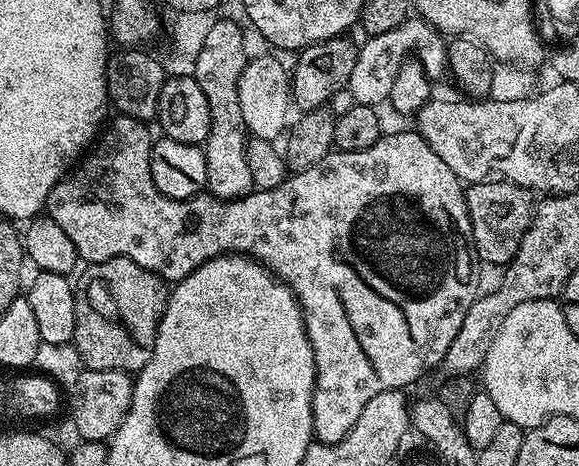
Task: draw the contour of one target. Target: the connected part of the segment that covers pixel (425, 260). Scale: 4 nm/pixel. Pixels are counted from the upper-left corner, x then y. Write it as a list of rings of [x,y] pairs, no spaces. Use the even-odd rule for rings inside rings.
[[[118,114],[118,115],[117,115],[117,116],[116,116],[116,118],[117,118],[117,119],[113,119],[113,118],[110,118],[110,119],[109,119],[109,120],[108,120],[108,123],[107,123],[107,126],[106,126],[106,127],[105,127],[105,128],[104,128],[104,130],[102,130],[102,131],[101,131],[101,132],[100,132],[100,135],[99,135],[99,138],[98,138],[98,139],[97,139],[97,140],[96,140],[96,142],[94,142],[94,143],[93,143],[93,144],[92,144],[92,147],[91,147],[91,150],[90,150],[90,151],[89,151],[89,152],[88,152],[88,154],[86,154],[86,155],[85,155],[85,156],[84,156],[84,158],[82,158],[82,159],[81,159],[81,160],[80,160],[80,162],[78,162],[78,163],[77,163],[77,164],[76,164],[76,166],[74,166],[74,167],[73,167],[73,168],[72,168],[72,170],[70,170],[70,171],[69,171],[69,172],[68,172],[68,173],[66,173],[66,174],[65,174],[65,176],[63,176],[63,177],[62,177],[62,178],[61,178],[61,180],[60,180],[60,181],[59,181],[59,182],[58,182],[58,183],[56,183],[56,184],[55,184],[55,185],[54,185],[54,187],[53,187],[53,188],[52,188],[52,189],[51,189],[51,193],[50,193],[50,194],[49,194],[49,196],[48,196],[48,197],[47,197],[47,201],[46,201],[46,202],[45,202],[45,206],[46,206],[46,208],[47,208],[47,215],[48,215],[48,218],[51,218],[51,219],[53,219],[53,220],[54,220],[54,221],[55,221],[55,225],[59,225],[59,229],[63,229],[63,233],[67,233],[67,237],[71,237],[71,245],[75,245],[75,249],[76,249],[76,250],[77,250],[77,253],[78,253],[78,256],[80,256],[80,258],[81,258],[81,259],[82,259],[82,260],[84,260],[84,262],[85,262],[85,263],[86,263],[86,264],[91,264],[91,263],[102,263],[102,262],[103,262],[103,261],[107,261],[107,260],[108,260],[108,259],[114,259],[114,258],[115,258],[115,257],[119,257],[119,256],[120,256],[120,255],[122,255],[122,256],[123,256],[123,257],[127,257],[127,258],[128,258],[128,259],[130,259],[130,260],[131,260],[131,261],[135,261],[135,265],[143,265],[143,269],[151,269],[151,273],[155,273],[155,274],[156,274],[156,275],[157,275],[157,276],[159,276],[159,278],[160,278],[160,279],[163,279],[163,280],[166,280],[166,281],[168,281],[168,282],[169,282],[169,283],[170,283],[170,284],[173,284],[173,285],[175,285],[175,284],[176,284],[176,283],[178,283],[178,282],[179,282],[179,281],[180,281],[180,279],[182,279],[182,278],[183,278],[183,277],[187,277],[187,276],[188,276],[188,275],[190,275],[190,274],[191,274],[191,273],[195,273],[195,269],[199,269],[199,265],[203,265],[203,264],[204,264],[204,263],[205,263],[205,262],[207,262],[207,261],[208,261],[208,259],[214,259],[214,258],[215,258],[215,257],[219,257],[219,256],[220,256],[220,255],[222,255],[222,254],[223,254],[223,253],[236,253],[236,254],[238,254],[238,255],[247,255],[247,256],[249,256],[249,258],[250,258],[250,259],[255,259],[255,260],[257,260],[257,262],[258,262],[258,263],[261,263],[261,264],[263,264],[263,266],[265,266],[265,267],[266,267],[266,268],[267,268],[267,270],[268,270],[268,271],[269,271],[269,272],[270,272],[270,273],[271,273],[271,274],[272,274],[272,275],[276,275],[276,276],[277,276],[277,278],[278,278],[278,279],[280,279],[280,280],[281,280],[281,282],[283,282],[283,283],[286,283],[286,284],[287,284],[287,285],[288,285],[288,286],[289,286],[289,287],[290,287],[290,288],[291,288],[291,290],[292,290],[292,291],[293,291],[293,295],[294,295],[294,296],[295,296],[295,298],[297,298],[297,303],[298,303],[298,305],[299,305],[299,306],[301,306],[301,315],[302,315],[302,317],[303,317],[303,318],[305,318],[305,332],[306,332],[306,333],[307,333],[307,337],[308,337],[308,338],[309,338],[309,340],[310,340],[310,341],[311,341],[311,349],[312,349],[312,350],[313,350],[313,356],[314,356],[314,357],[315,357],[315,369],[316,369],[316,370],[317,370],[317,376],[316,376],[316,377],[315,377],[315,385],[314,385],[314,386],[313,386],[313,434],[314,434],[314,436],[315,436],[315,439],[316,439],[316,442],[318,442],[318,443],[338,443],[338,442],[339,442],[339,441],[343,441],[343,437],[347,437],[347,436],[348,436],[348,435],[349,435],[349,430],[351,430],[351,429],[352,429],[352,427],[353,427],[353,426],[354,426],[354,425],[355,425],[355,421],[359,421],[359,413],[363,413],[363,405],[367,405],[367,401],[371,401],[371,397],[375,397],[375,389],[379,389],[379,393],[383,393],[383,392],[384,392],[384,391],[395,391],[395,390],[398,390],[398,389],[405,389],[405,388],[408,388],[408,386],[407,386],[407,385],[408,385],[408,383],[413,383],[413,382],[415,382],[415,381],[416,381],[416,379],[417,379],[417,378],[419,378],[419,377],[420,377],[420,375],[421,375],[421,374],[423,374],[423,373],[424,373],[424,371],[429,371],[429,370],[431,370],[431,369],[432,369],[432,367],[433,367],[433,370],[434,370],[434,368],[436,368],[436,367],[437,367],[437,366],[438,366],[438,364],[440,364],[440,362],[441,362],[441,358],[443,358],[443,357],[444,357],[444,356],[445,356],[445,354],[446,354],[446,353],[447,353],[447,349],[448,349],[448,348],[449,348],[449,346],[450,346],[450,345],[451,345],[451,341],[455,341],[455,333],[459,333],[459,325],[463,325],[463,317],[467,317],[467,309],[471,309],[471,305],[472,305],[472,304],[473,304],[473,300],[474,300],[474,298],[475,298],[475,290],[474,290],[474,291],[473,291],[473,263],[474,263],[474,264],[475,264],[475,252],[474,252],[474,249],[473,249],[473,245],[472,245],[472,242],[471,242],[471,240],[472,240],[472,238],[473,238],[473,234],[472,234],[472,233],[471,233],[471,225],[470,225],[470,224],[469,224],[469,223],[468,223],[468,222],[467,222],[467,221],[465,221],[465,220],[468,220],[468,218],[469,218],[469,214],[468,214],[468,213],[467,213],[467,201],[466,201],[466,200],[465,200],[465,187],[464,187],[464,186],[463,186],[463,180],[462,180],[462,179],[460,179],[460,178],[459,178],[459,177],[458,177],[458,175],[456,175],[456,174],[455,174],[455,173],[451,173],[451,169],[450,169],[450,168],[449,168],[449,166],[447,166],[447,164],[446,164],[446,163],[445,163],[445,162],[444,162],[444,161],[443,161],[443,160],[442,160],[442,159],[441,159],[441,158],[439,158],[439,156],[437,156],[437,155],[436,155],[436,153],[435,153],[435,149],[431,149],[431,145],[427,145],[427,141],[426,141],[426,140],[425,140],[425,139],[424,139],[424,138],[423,138],[423,137],[422,137],[422,135],[421,135],[421,134],[420,134],[420,133],[418,133],[418,132],[417,132],[417,131],[416,131],[416,130],[413,130],[413,129],[410,129],[410,131],[397,131],[397,132],[395,132],[395,133],[394,133],[394,135],[389,135],[389,133],[385,133],[385,134],[382,134],[382,137],[381,137],[381,140],[380,140],[380,141],[379,141],[379,142],[377,142],[377,143],[376,143],[376,144],[375,144],[375,145],[371,145],[371,149],[363,149],[363,150],[362,150],[362,151],[339,151],[339,150],[336,150],[336,149],[334,149],[334,150],[332,150],[332,151],[330,151],[330,152],[329,152],[329,154],[327,154],[327,155],[325,155],[325,156],[324,156],[324,157],[323,157],[323,161],[315,161],[315,165],[311,165],[311,166],[310,166],[310,167],[308,167],[308,168],[307,168],[307,169],[303,169],[303,170],[302,170],[302,171],[293,171],[293,172],[292,172],[292,174],[290,174],[290,175],[289,175],[289,176],[288,176],[288,178],[286,178],[286,179],[284,179],[284,180],[283,180],[283,181],[282,181],[282,183],[281,183],[281,184],[279,184],[279,185],[278,185],[278,187],[277,187],[277,188],[269,188],[269,189],[267,189],[267,190],[266,190],[266,191],[263,191],[263,190],[256,190],[256,189],[254,189],[254,190],[252,190],[252,191],[250,191],[250,192],[249,192],[249,194],[248,194],[248,195],[245,195],[245,196],[243,196],[243,197],[242,197],[242,199],[226,199],[226,200],[224,200],[224,199],[216,199],[216,197],[214,197],[214,196],[213,196],[213,195],[211,195],[211,194],[208,194],[208,193],[202,193],[202,194],[199,194],[199,195],[194,195],[194,196],[193,196],[193,198],[191,198],[191,199],[172,199],[172,198],[171,198],[171,197],[167,197],[167,196],[166,196],[166,195],[164,195],[164,194],[163,194],[163,192],[161,192],[161,191],[160,191],[160,189],[158,189],[158,187],[156,187],[156,185],[155,185],[155,184],[153,184],[153,178],[152,178],[152,177],[151,177],[151,173],[150,173],[150,172],[149,172],[149,149],[150,149],[150,144],[149,144],[149,143],[148,143],[148,142],[146,142],[146,143],[145,143],[145,138],[147,138],[147,137],[148,137],[148,135],[149,135],[149,131],[148,131],[148,129],[147,129],[147,128],[145,128],[145,127],[148,127],[148,126],[146,126],[146,124],[145,124],[145,123],[144,123],[144,122],[142,122],[142,120],[139,120],[139,119],[132,119],[132,118],[131,118],[131,117],[127,117],[127,116],[126,116],[126,115],[122,115],[122,114]],[[453,215],[458,215],[458,217],[459,217],[459,218],[461,218],[461,221],[465,221],[465,222],[462,222],[462,223],[461,223],[461,228],[459,228],[459,229],[458,229],[458,231],[457,231],[457,223],[456,223],[456,221],[455,221],[455,220],[453,220]],[[325,283],[327,283],[327,287],[329,287],[329,283],[371,283],[371,285],[373,285],[373,287],[375,287],[375,291],[377,291],[377,293],[379,293],[379,295],[381,295],[381,301],[379,301],[379,311],[381,311],[381,309],[383,309],[383,315],[379,315],[379,317],[381,317],[381,333],[383,333],[383,335],[385,335],[385,337],[393,337],[393,359],[391,359],[391,367],[389,367],[389,365],[387,365],[387,361],[385,361],[385,381],[377,381],[377,385],[373,385],[373,387],[367,387],[367,389],[365,389],[365,391],[361,391],[361,381],[357,381],[357,379],[353,379],[353,377],[357,377],[357,375],[353,375],[353,373],[351,373],[351,365],[353,365],[353,367],[359,367],[359,369],[361,369],[361,355],[357,355],[357,345],[359,345],[359,343],[357,343],[357,341],[355,341],[355,339],[353,339],[353,335],[351,335],[351,333],[349,333],[349,327],[347,327],[347,323],[345,323],[345,321],[343,321],[343,317],[341,317],[341,307],[339,307],[339,305],[335,305],[335,301],[333,301],[333,291],[331,291],[331,287],[329,287],[329,289],[325,289]]]

